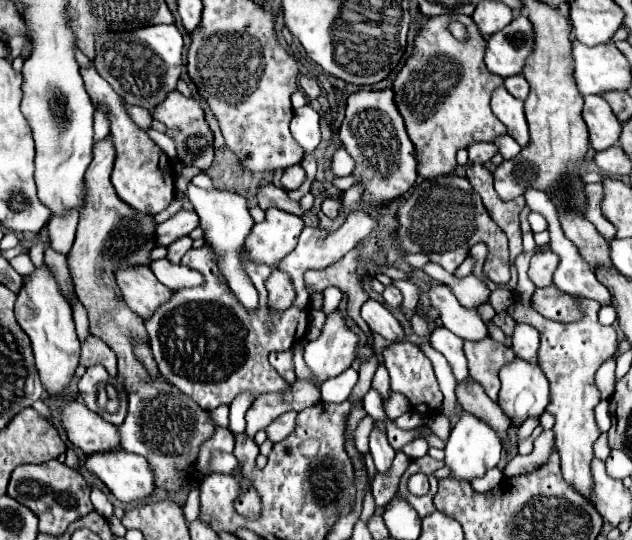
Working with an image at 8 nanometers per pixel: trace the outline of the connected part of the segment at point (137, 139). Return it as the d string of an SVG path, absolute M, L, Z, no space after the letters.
M82 68L82 76L84 76L84 84L86 90L90 94L90 98L94 102L102 102L110 108L110 134L114 138L114 146L116 146L116 162L114 162L114 172L112 172L112 184L118 192L118 196L130 204L132 208L136 208L138 212L146 212L146 214L158 214L162 212L174 198L176 188L174 188L174 166L170 162L170 158L150 140L150 136L138 128L130 116L126 114L124 106L122 106L122 98L116 96L116 92L112 90L112 86L92 68Z

